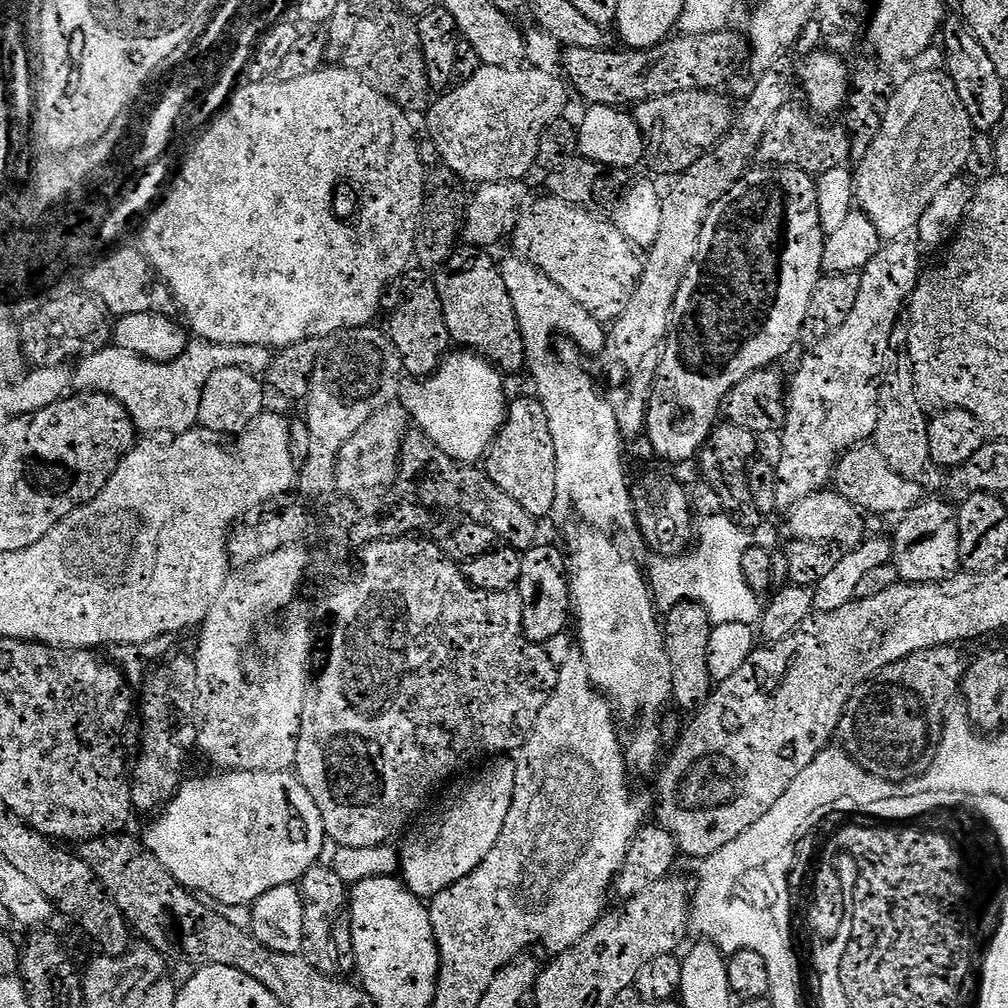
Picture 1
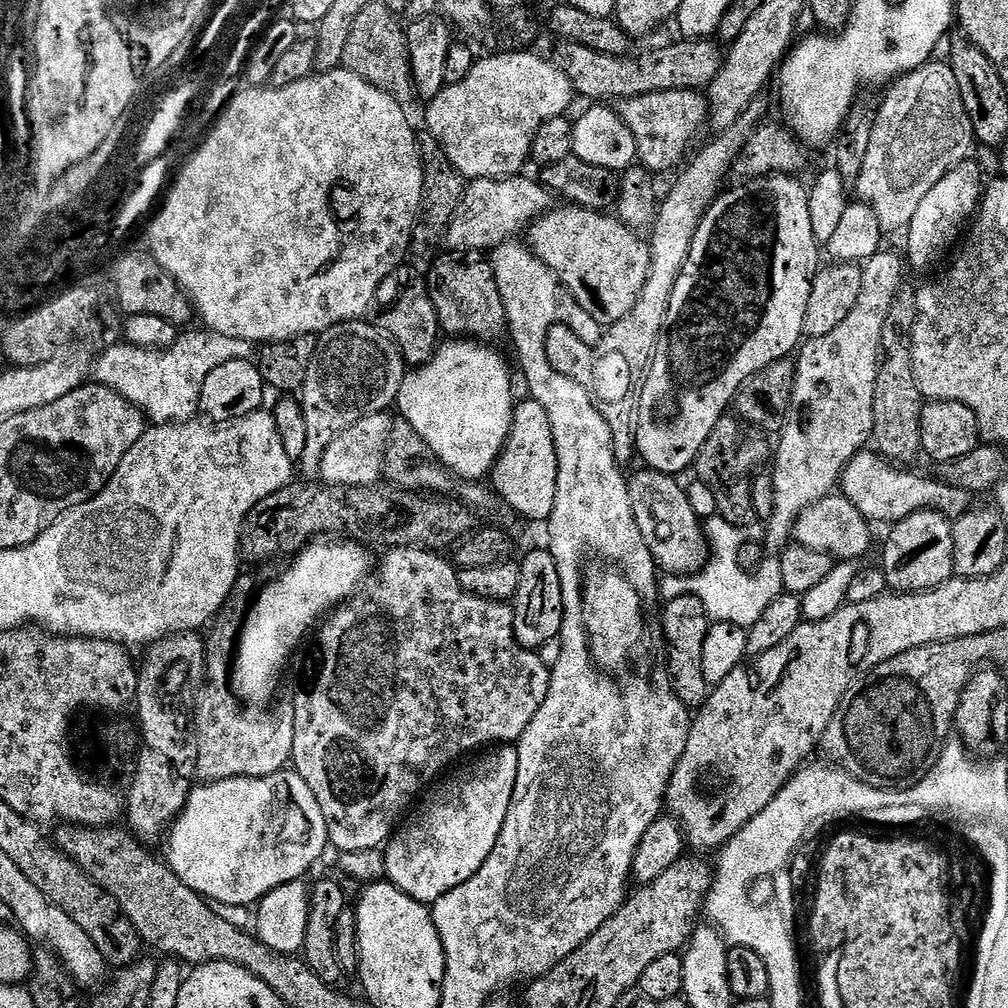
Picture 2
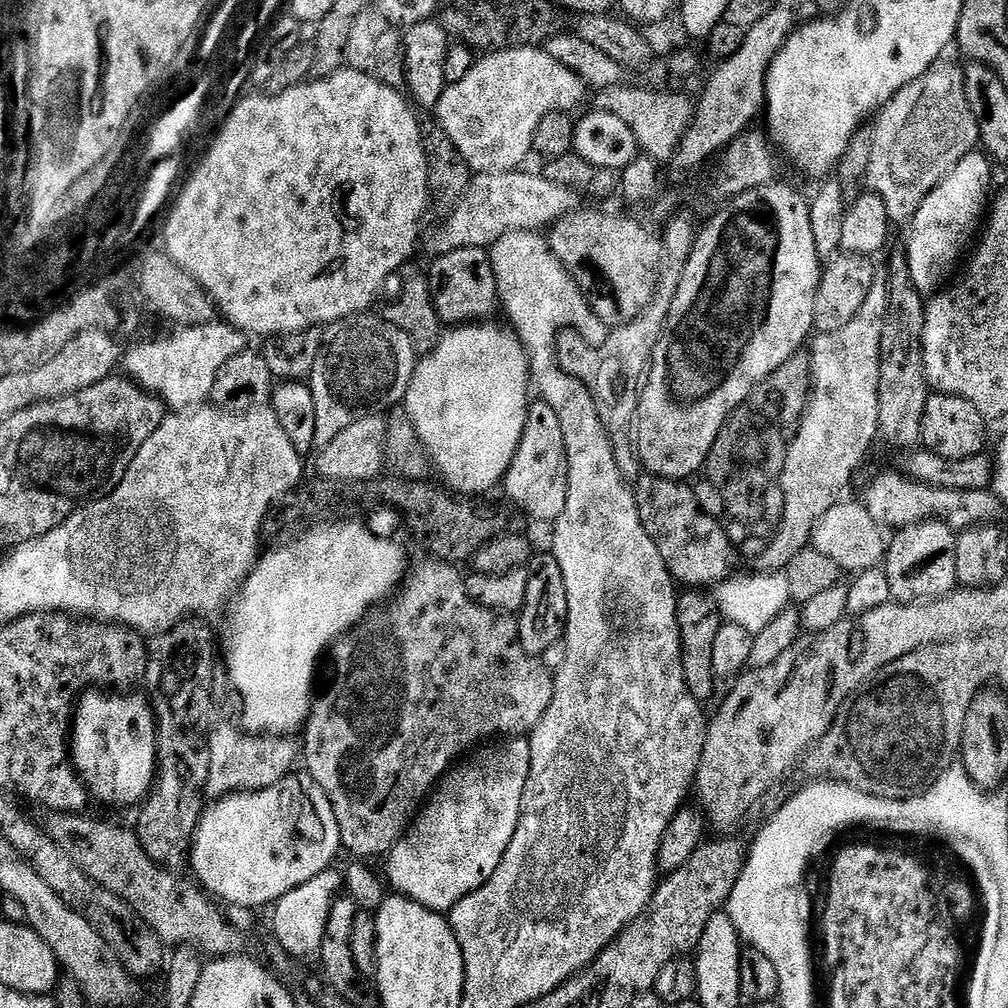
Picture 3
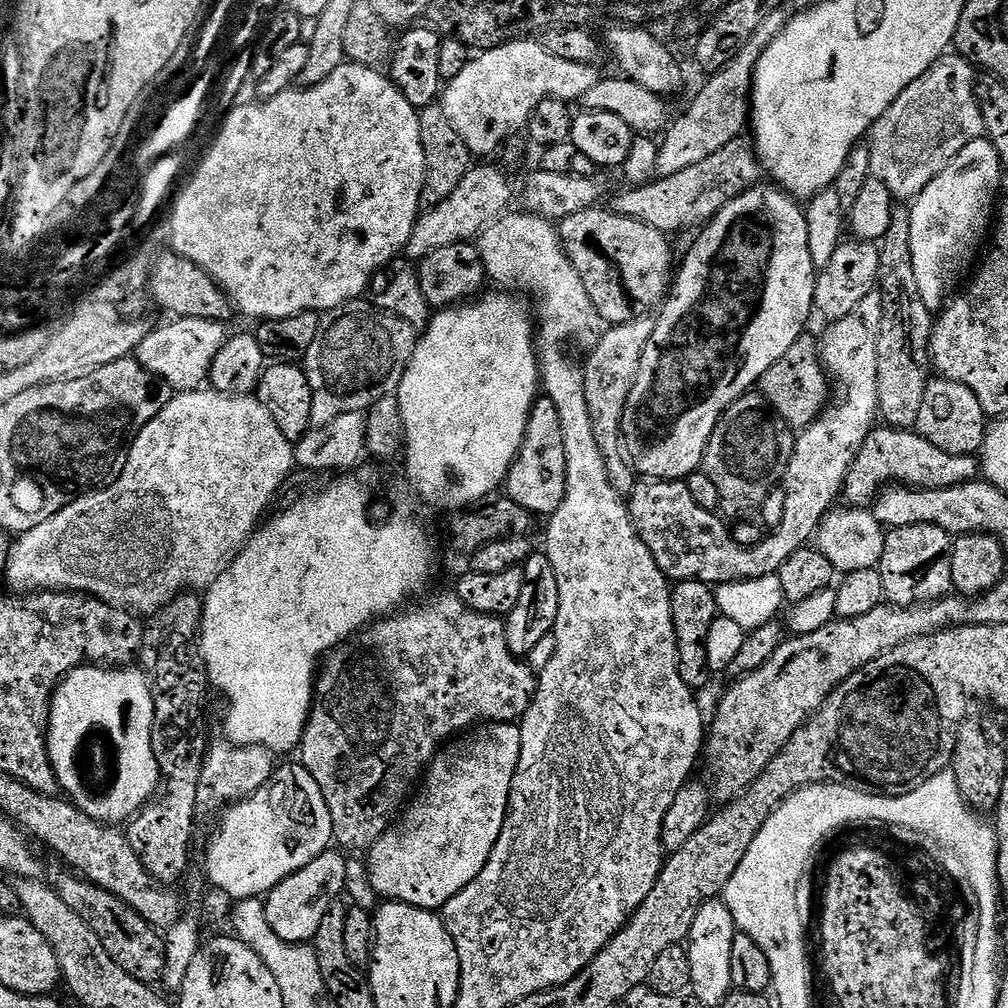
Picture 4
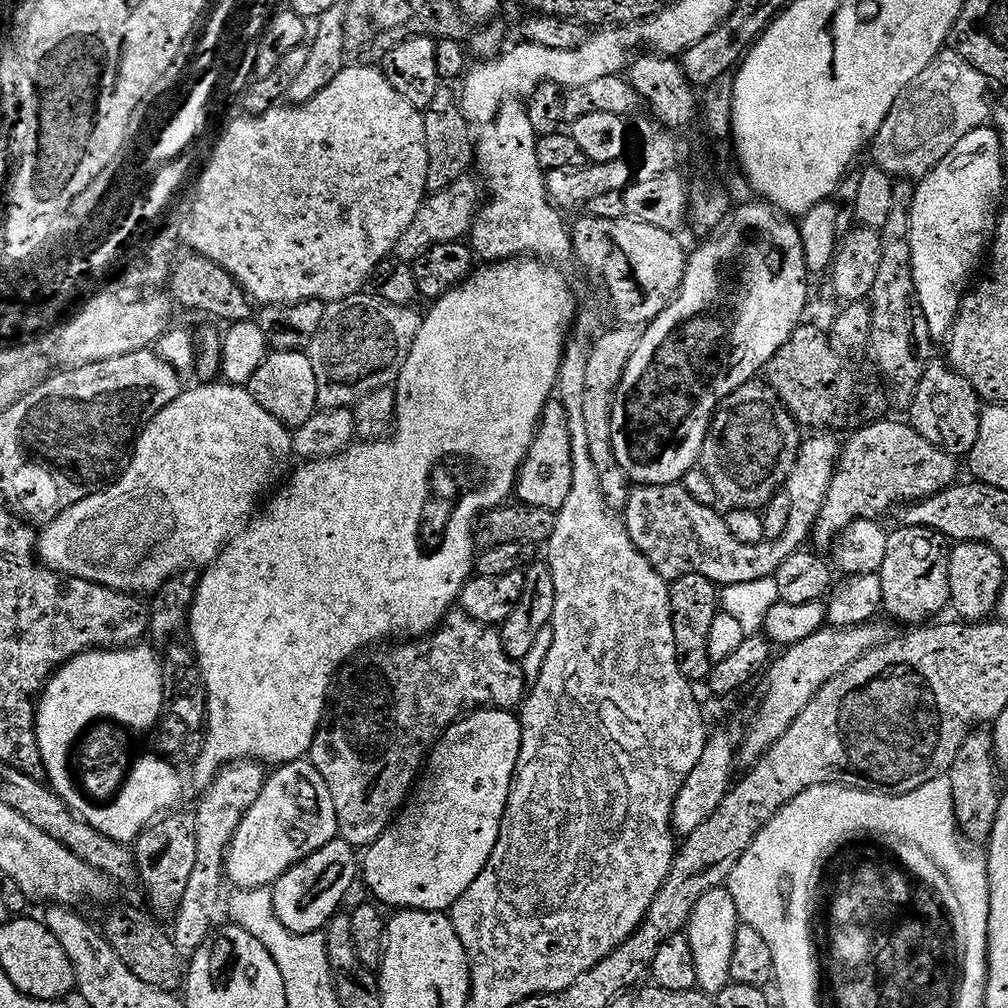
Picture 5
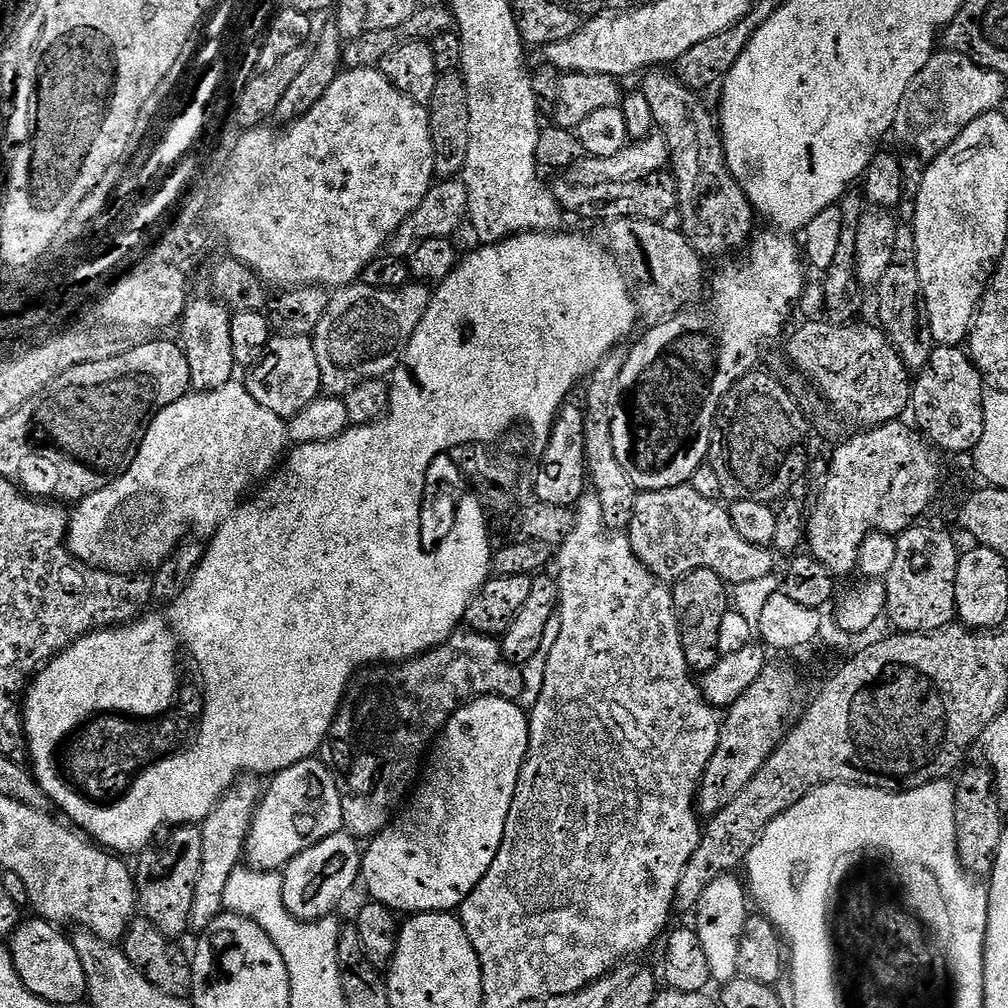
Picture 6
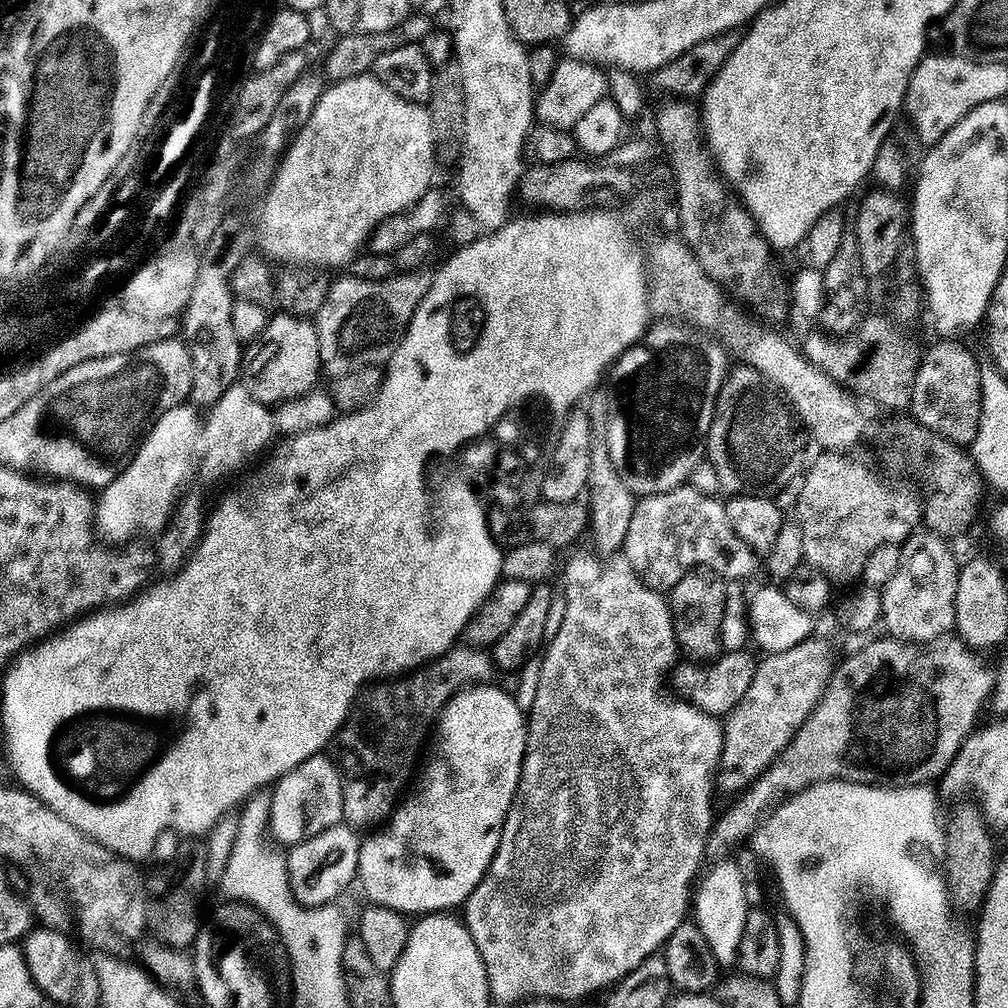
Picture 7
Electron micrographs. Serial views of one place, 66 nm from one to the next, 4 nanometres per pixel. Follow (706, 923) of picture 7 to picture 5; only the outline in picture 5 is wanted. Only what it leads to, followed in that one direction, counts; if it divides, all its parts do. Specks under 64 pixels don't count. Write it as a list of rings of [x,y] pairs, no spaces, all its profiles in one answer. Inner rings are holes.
[[[728,887],[708,891],[695,904],[686,934],[694,950],[695,969],[698,970],[697,987],[708,995],[719,995],[732,982],[733,956],[741,927],[737,900]]]

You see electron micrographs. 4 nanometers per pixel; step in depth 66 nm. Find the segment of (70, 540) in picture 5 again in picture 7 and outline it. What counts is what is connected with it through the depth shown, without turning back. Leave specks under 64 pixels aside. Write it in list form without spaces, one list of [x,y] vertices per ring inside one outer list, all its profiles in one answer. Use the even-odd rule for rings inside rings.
[[[243,386],[231,388],[205,415],[208,416],[205,420],[199,415],[203,416],[195,407],[181,406],[156,423],[148,439],[141,443],[140,452],[132,465],[109,488],[103,489],[101,496],[104,497],[98,500],[98,532],[101,537],[104,535],[106,539],[113,540],[116,546],[127,545],[140,535],[159,537],[168,527],[172,511],[185,491],[183,488],[195,478],[200,467],[212,476],[232,476],[247,464],[255,465],[273,447],[272,436],[277,435],[273,413],[269,405],[259,404]]]

